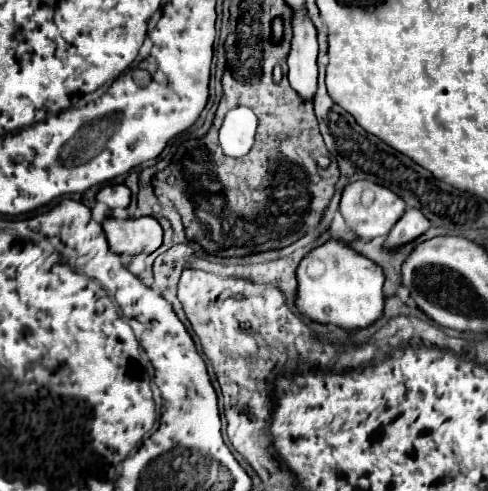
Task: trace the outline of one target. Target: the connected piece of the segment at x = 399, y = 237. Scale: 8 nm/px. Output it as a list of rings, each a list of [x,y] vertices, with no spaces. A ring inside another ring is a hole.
[[[410,208],[410,210],[406,210],[404,216],[396,222],[396,226],[390,230],[390,234],[386,236],[384,246],[386,246],[386,248],[396,248],[396,246],[400,246],[400,244],[406,244],[406,242],[418,238],[420,234],[424,234],[424,232],[428,230],[428,226],[430,226],[428,218],[426,218],[420,210]]]

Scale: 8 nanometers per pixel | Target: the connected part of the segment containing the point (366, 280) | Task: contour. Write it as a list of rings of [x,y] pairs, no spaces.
[[[330,238],[312,248],[296,268],[298,276],[298,310],[310,320],[334,324],[346,330],[366,328],[382,316],[384,310],[384,272],[378,264],[350,248],[344,240]]]

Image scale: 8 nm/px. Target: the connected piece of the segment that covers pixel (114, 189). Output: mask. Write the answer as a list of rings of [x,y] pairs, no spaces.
[[[106,184],[100,188],[96,200],[108,204],[112,210],[126,208],[130,204],[130,188],[126,184]]]

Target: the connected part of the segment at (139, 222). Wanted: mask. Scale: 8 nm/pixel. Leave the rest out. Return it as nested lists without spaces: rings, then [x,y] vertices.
[[[106,218],[102,222],[110,248],[116,254],[152,254],[162,244],[162,226],[156,218]]]

